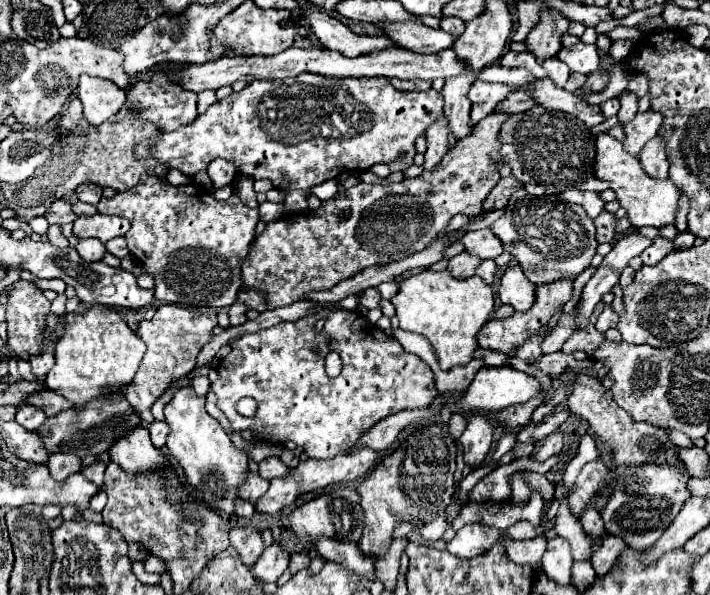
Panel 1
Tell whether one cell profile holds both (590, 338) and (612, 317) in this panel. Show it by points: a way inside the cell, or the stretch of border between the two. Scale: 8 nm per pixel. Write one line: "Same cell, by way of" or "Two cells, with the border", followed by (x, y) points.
Two cells, with the border (604, 333), (601, 333), (600, 331), (596, 330), (595, 325), (596, 322), (598, 322), (600, 314), (602, 314), (604, 308), (606, 308), (607, 305)

